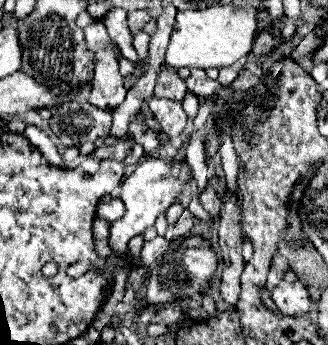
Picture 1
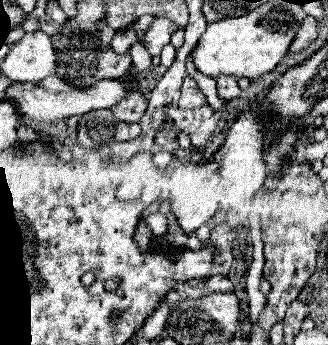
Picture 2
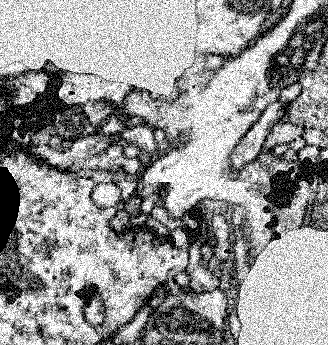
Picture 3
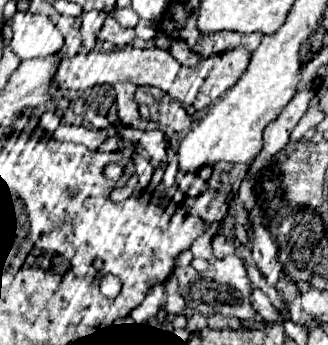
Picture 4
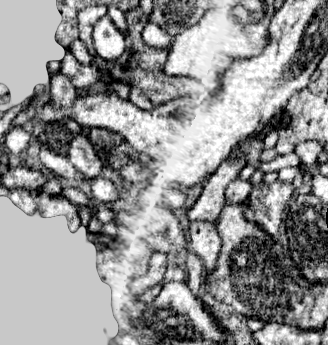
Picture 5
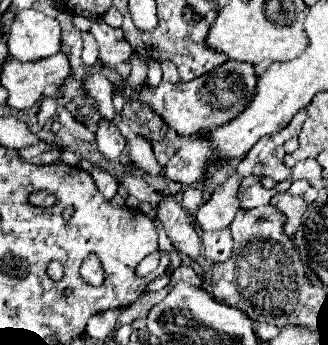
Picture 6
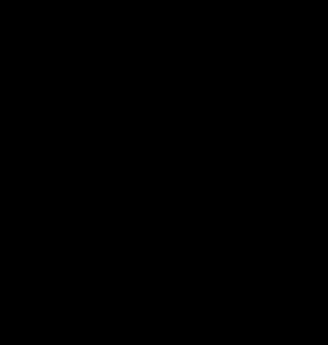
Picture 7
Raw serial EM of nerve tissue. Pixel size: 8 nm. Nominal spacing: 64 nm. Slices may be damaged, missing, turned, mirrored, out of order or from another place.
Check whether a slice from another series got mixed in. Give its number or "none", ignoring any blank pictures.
none

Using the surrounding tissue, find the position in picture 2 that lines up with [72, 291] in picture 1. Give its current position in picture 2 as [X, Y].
[111, 301]

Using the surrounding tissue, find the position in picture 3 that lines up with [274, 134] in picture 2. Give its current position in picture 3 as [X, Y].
[241, 114]

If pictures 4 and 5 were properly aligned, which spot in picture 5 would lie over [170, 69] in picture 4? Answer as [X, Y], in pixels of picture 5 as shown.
[126, 115]

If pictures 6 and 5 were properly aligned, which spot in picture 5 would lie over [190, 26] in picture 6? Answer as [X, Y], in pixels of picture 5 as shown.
[157, 47]

